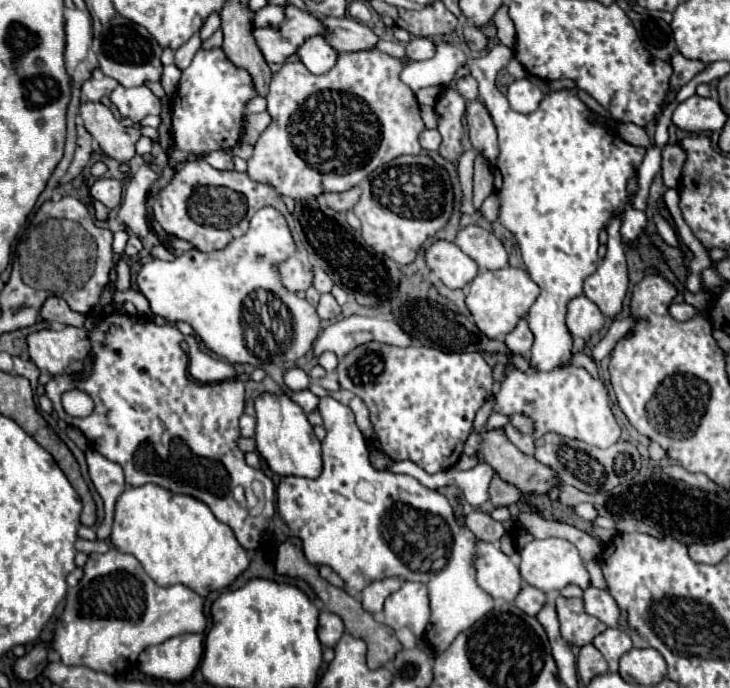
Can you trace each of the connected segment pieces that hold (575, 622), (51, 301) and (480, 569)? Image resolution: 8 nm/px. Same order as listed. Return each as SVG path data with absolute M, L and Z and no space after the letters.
M556 598L556 612L560 618L560 634L568 644L574 644L578 648L590 644L594 636L600 630L606 630L606 626L584 612L582 598Z
M60 296L46 298L46 302L40 308L40 316L48 322L56 320L56 322L62 322L66 326L76 326L76 328L84 326L84 320L86 320L84 314L76 314L74 310L70 310L66 300L60 298Z
M476 540L476 578L492 598L512 602L520 590L518 566L492 542Z

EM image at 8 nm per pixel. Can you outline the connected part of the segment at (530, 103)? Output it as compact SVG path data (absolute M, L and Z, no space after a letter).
M528 78L516 80L508 86L508 102L512 106L512 110L522 112L522 114L530 114L538 108L540 100L544 98L544 92Z

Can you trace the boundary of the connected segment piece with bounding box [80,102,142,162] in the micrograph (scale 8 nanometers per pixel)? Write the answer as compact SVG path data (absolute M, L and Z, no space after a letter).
M84 102L80 104L80 116L84 128L100 144L104 154L118 162L136 156L136 142L142 136L140 130L134 126L122 126L108 106L102 102Z

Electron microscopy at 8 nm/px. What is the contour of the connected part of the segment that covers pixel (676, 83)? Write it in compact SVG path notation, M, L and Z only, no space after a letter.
M676 52L676 54L672 56L672 68L674 68L674 74L672 74L672 78L670 78L672 90L670 90L668 98L666 98L666 102L670 102L670 100L674 98L674 94L676 94L684 84L688 84L700 70L704 70L704 62L688 60L688 58L684 58L680 52Z

